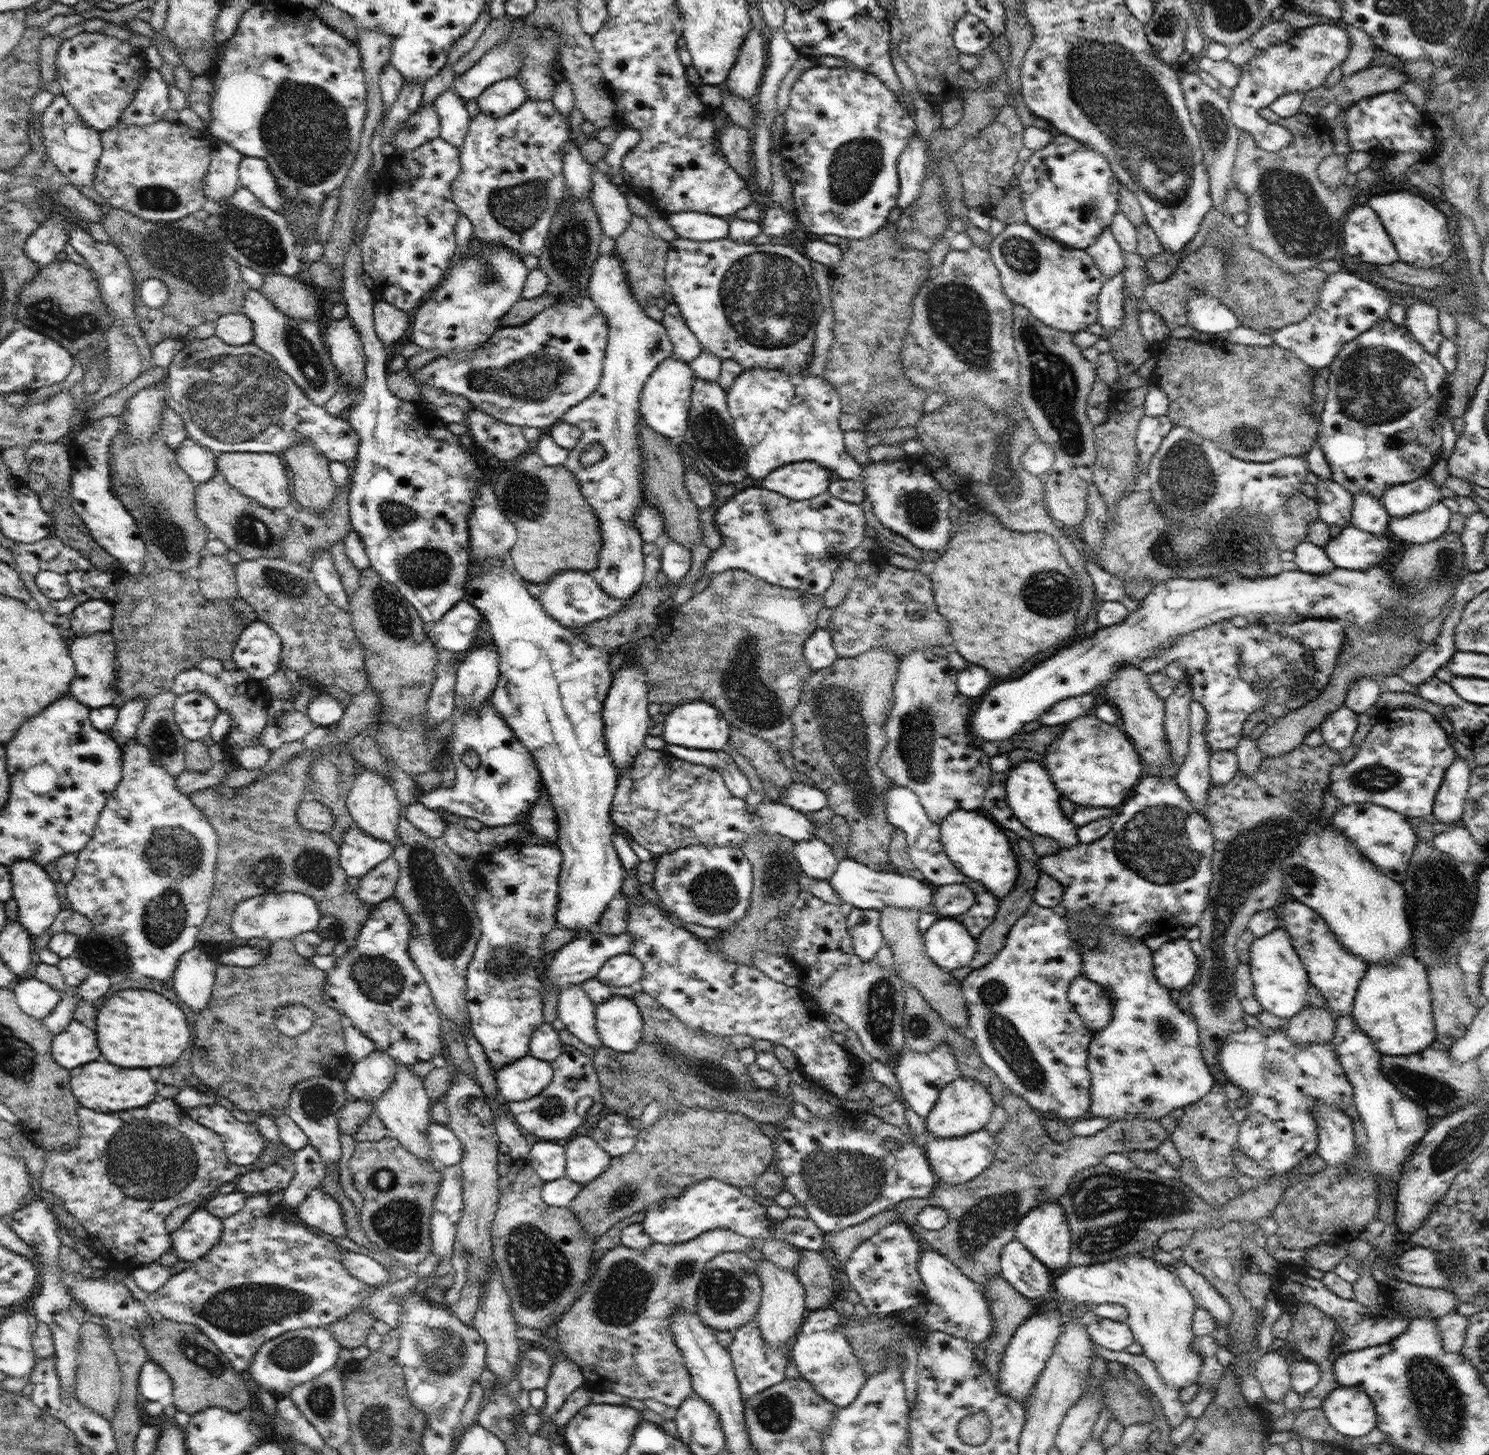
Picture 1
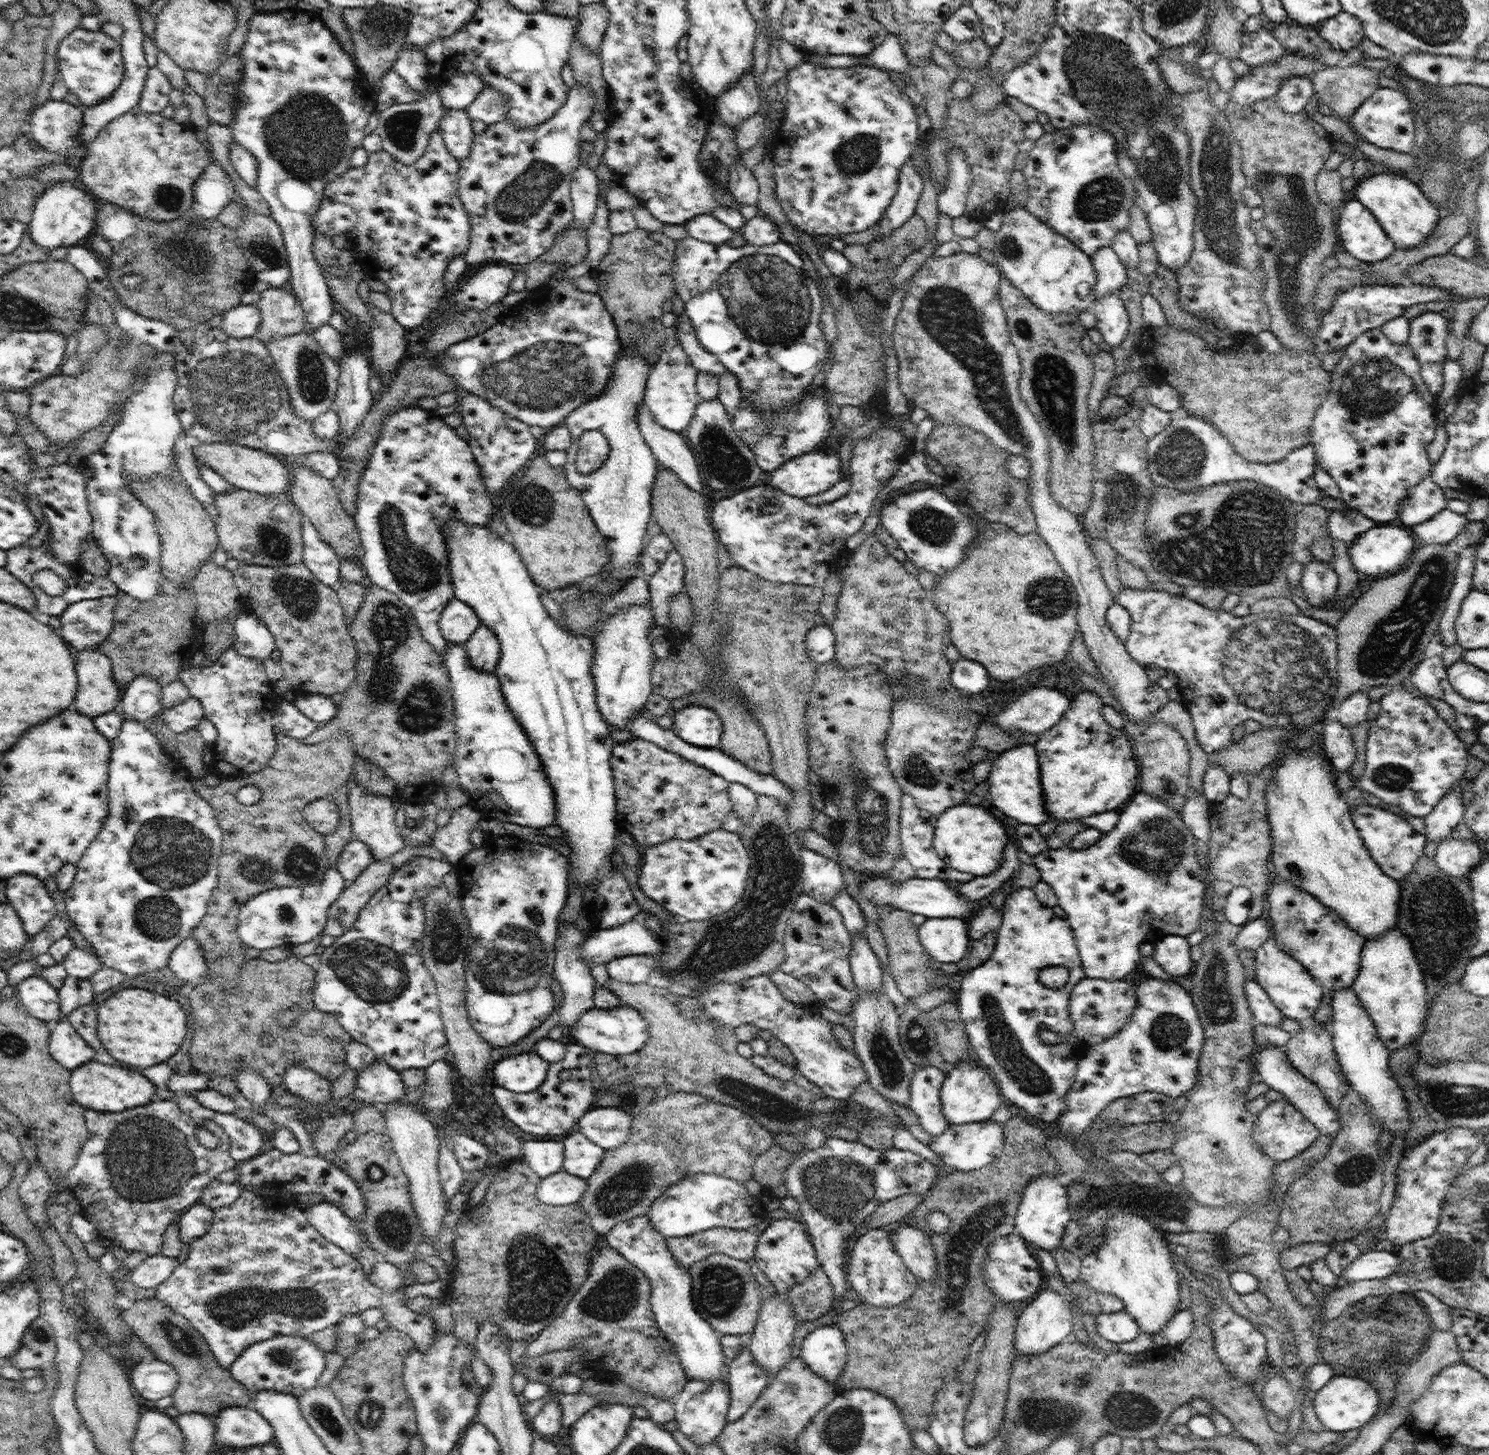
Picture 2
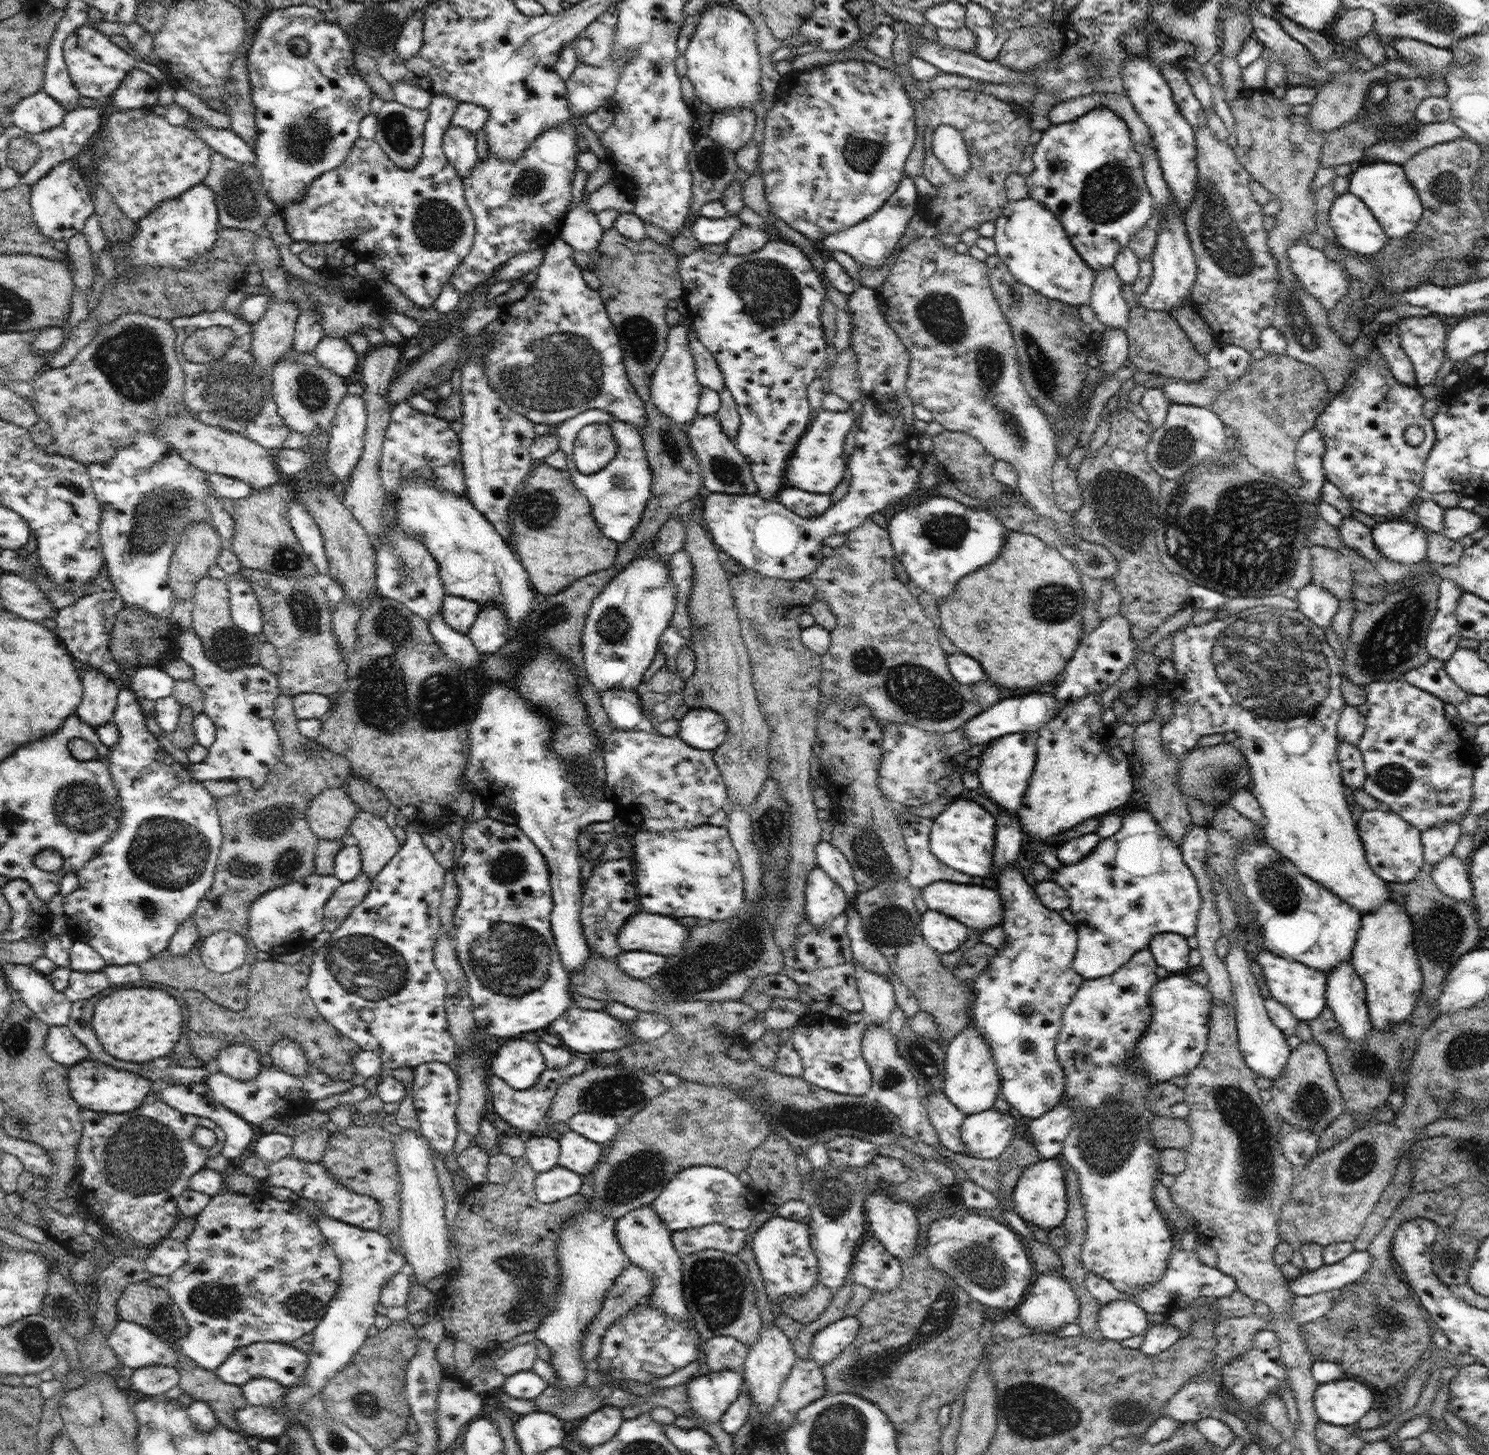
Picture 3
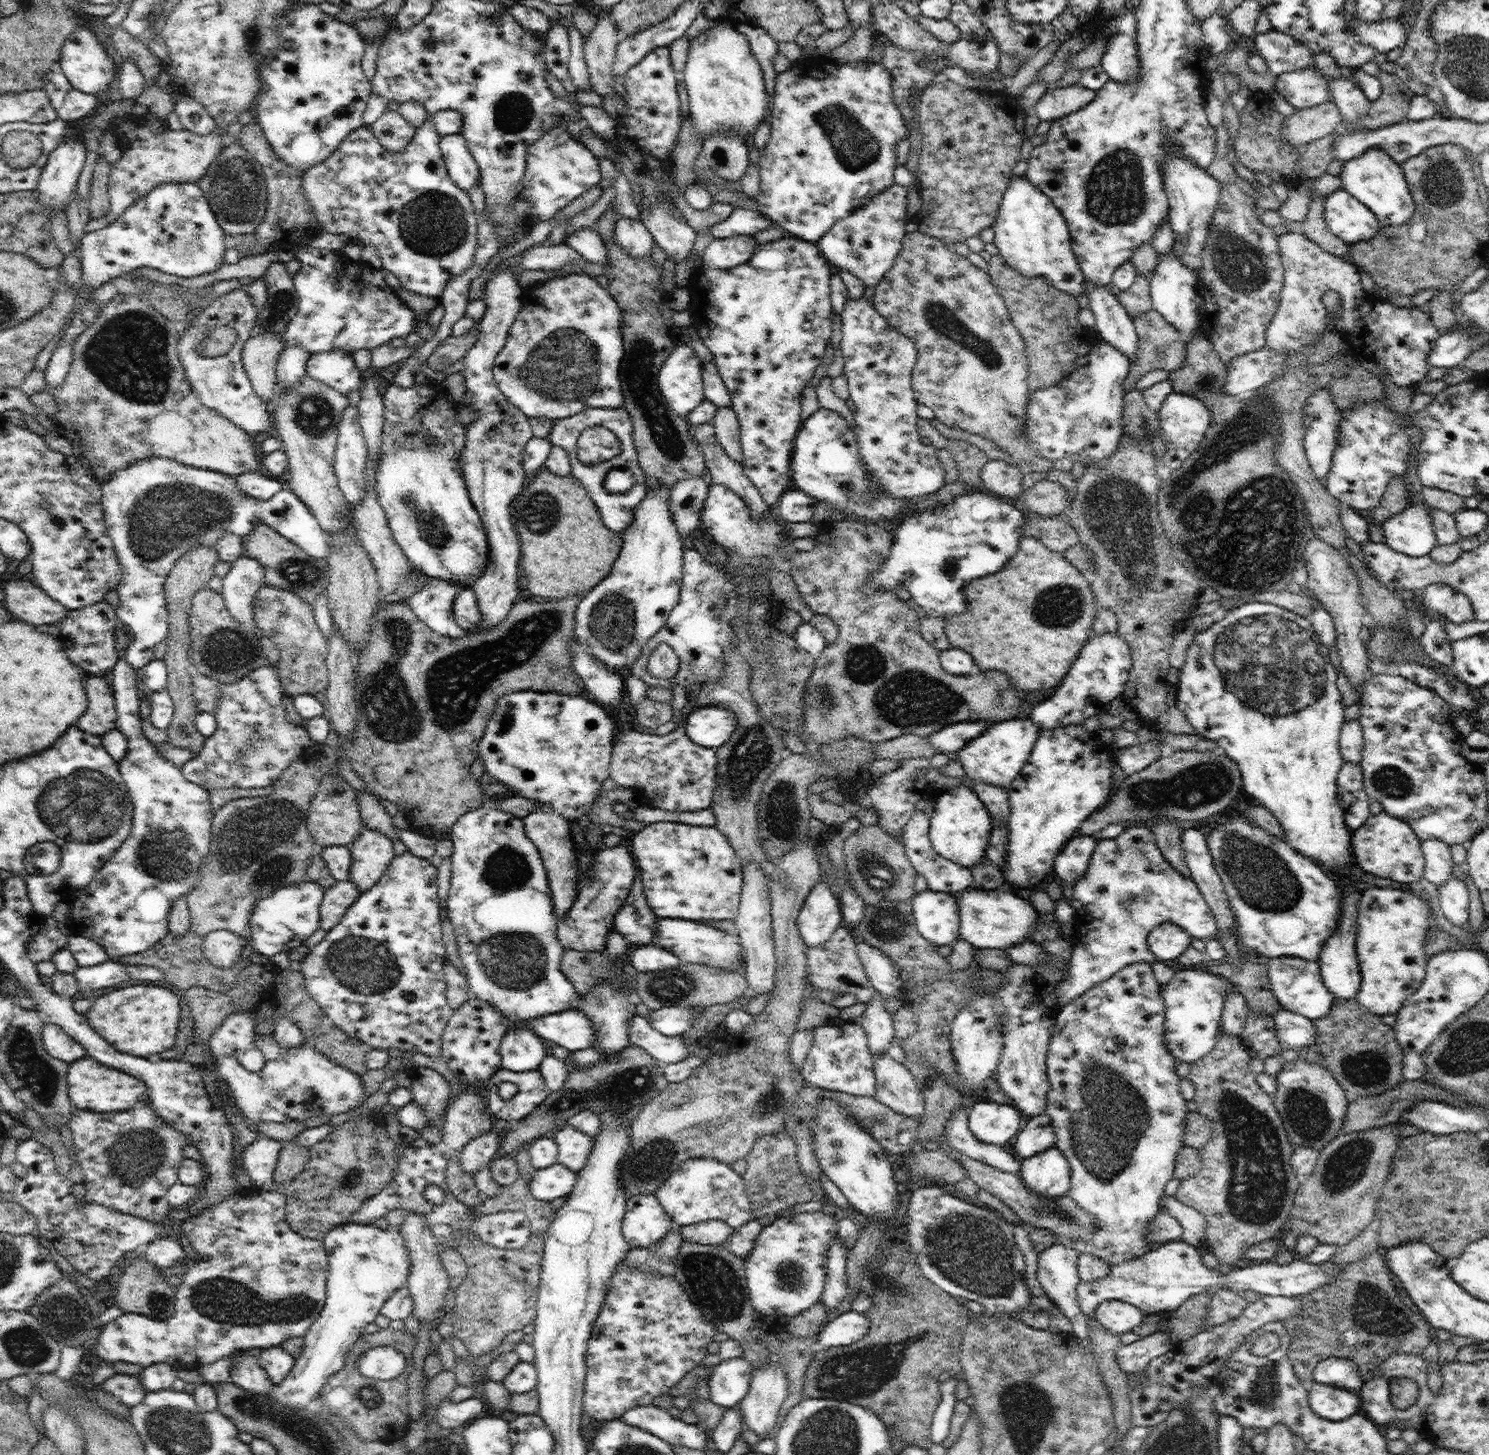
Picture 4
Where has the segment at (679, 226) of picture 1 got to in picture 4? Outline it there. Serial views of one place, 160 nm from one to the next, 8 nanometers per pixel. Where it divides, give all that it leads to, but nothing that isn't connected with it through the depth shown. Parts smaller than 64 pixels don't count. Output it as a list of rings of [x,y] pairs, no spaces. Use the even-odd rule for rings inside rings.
[[[736,206],[726,220],[709,228],[709,235],[714,239],[731,238],[737,235],[755,238],[758,232],[770,228],[773,224],[770,218],[758,210],[747,210]]]

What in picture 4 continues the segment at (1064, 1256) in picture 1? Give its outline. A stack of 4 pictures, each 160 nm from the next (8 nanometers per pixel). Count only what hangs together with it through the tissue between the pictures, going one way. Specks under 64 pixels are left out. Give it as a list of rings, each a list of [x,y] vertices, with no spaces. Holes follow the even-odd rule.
[[[1056,1145],[1036,1156],[1021,1160],[1018,1173],[1026,1189],[1048,1199],[1058,1199],[1071,1188],[1069,1162]]]

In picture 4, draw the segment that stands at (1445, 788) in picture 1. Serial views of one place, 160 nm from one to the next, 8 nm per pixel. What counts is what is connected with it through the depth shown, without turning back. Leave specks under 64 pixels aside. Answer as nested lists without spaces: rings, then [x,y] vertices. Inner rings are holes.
[[[1421,840],[1421,850],[1425,859],[1423,877],[1440,890],[1452,875],[1451,846],[1440,840]]]

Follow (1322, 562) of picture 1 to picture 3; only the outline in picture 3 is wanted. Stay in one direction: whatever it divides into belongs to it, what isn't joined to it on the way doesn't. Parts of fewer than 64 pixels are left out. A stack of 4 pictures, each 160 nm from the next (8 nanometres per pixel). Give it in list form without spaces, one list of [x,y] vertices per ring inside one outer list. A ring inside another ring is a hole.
[[[1312,580],[1297,592],[1297,610],[1325,632],[1338,612],[1339,600],[1327,588]]]

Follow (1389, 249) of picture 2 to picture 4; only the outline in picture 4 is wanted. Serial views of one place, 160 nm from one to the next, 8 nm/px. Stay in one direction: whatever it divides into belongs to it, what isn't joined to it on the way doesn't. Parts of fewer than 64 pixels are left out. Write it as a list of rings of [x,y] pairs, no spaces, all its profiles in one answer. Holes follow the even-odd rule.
[[[1346,189],[1326,196],[1324,206],[1328,229],[1345,244],[1368,241],[1378,235],[1380,225],[1375,214]]]

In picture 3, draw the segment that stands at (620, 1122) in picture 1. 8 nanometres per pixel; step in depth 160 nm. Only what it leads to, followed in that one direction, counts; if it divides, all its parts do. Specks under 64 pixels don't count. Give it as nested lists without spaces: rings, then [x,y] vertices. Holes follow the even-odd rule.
[[[599,1112],[575,1114],[567,1123],[572,1131],[598,1144],[608,1143],[612,1140],[612,1136],[615,1136],[620,1127],[616,1117],[600,1114]]]

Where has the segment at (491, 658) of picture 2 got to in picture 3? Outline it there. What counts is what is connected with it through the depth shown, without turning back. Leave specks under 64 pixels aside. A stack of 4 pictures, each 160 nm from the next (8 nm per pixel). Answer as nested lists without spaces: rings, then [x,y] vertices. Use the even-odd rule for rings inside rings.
[[[493,602],[480,608],[467,635],[481,654],[494,654],[507,643],[508,619],[503,608]]]

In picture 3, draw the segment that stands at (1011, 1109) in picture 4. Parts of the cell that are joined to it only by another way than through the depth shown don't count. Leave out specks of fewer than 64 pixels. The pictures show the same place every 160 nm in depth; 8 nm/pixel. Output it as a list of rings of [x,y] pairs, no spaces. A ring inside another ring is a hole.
[[[994,1108],[968,1115],[959,1128],[961,1142],[965,1146],[966,1154],[970,1154],[976,1158],[986,1158],[986,1160],[988,1158],[998,1158],[1005,1151],[1005,1148],[1010,1144],[1012,1137],[1015,1135],[1014,1124],[1017,1121],[1011,1112],[1004,1114]]]

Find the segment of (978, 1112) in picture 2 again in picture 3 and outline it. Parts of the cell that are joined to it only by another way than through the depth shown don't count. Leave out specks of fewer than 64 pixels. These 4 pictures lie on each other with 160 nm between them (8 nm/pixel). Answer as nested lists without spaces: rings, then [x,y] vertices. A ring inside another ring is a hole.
[[[970,1022],[949,1043],[945,1050],[945,1083],[944,1094],[966,1116],[984,1112],[993,1108],[1001,1092],[1001,1082],[998,1076],[994,1057],[985,1038]]]

